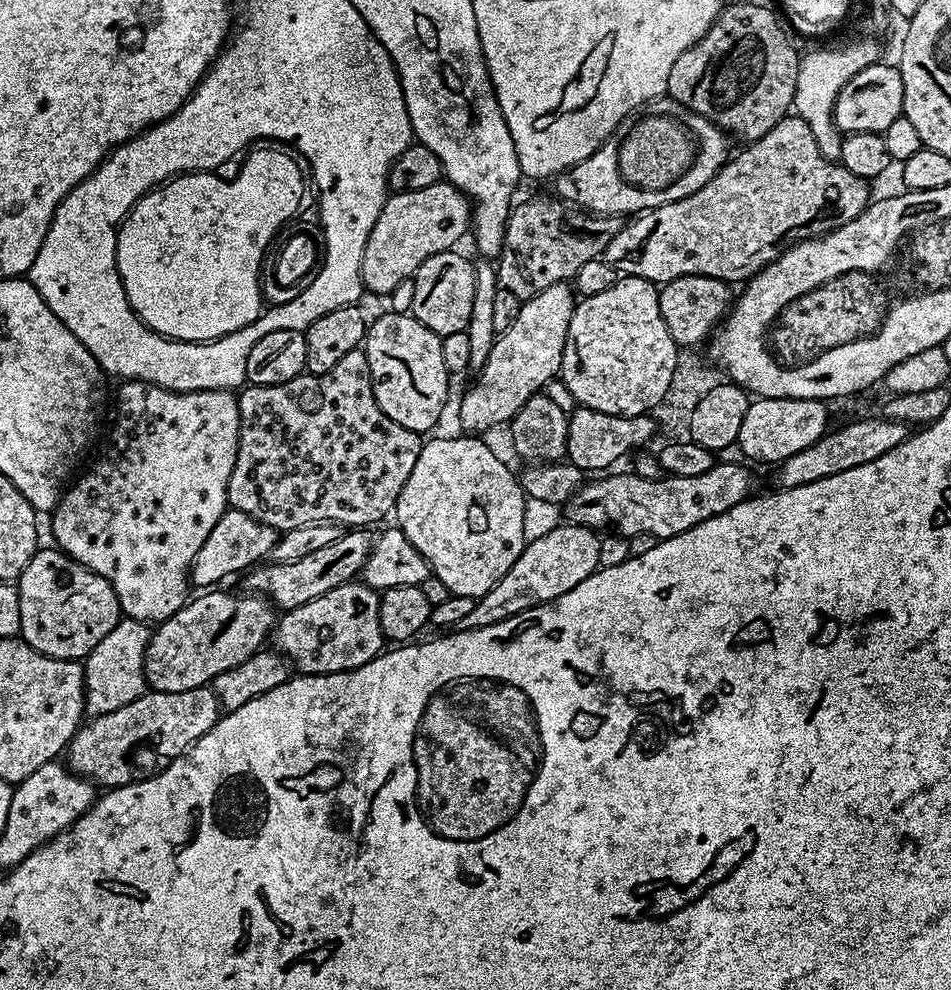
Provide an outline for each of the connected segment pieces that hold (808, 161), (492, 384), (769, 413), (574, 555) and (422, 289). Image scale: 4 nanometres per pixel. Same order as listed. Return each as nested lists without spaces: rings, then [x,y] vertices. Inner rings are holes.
[[[799,114],[784,116],[774,130],[741,147],[744,149],[728,159],[702,190],[694,190],[694,194],[678,202],[666,202],[629,219],[614,234],[602,259],[610,262],[621,277],[637,276],[657,286],[683,276],[709,276],[729,282],[751,280],[766,265],[774,263],[786,246],[797,240],[825,236],[858,218],[868,207],[869,181],[850,174],[835,159],[827,160],[819,147],[823,148],[807,120]]]
[[[568,282],[546,286],[546,290],[521,303],[518,318],[514,318],[514,326],[497,335],[496,341],[492,343],[490,358],[486,358],[484,365],[478,369],[477,376],[480,377],[473,382],[472,389],[460,400],[460,424],[464,427],[461,429],[465,433],[481,434],[492,426],[511,422],[518,414],[518,410],[522,410],[522,406],[530,402],[532,396],[543,393],[546,386],[557,379],[570,330],[570,318],[577,303],[573,285]]]
[[[756,398],[749,403],[746,419],[742,422],[738,448],[752,460],[783,462],[798,450],[817,444],[829,431],[829,405],[823,400],[795,400],[794,398]]]
[[[564,522],[550,531],[550,534],[545,534],[536,541],[527,541],[514,566],[510,566],[504,577],[486,595],[477,599],[474,610],[462,618],[458,625],[459,631],[494,626],[494,622],[502,622],[522,610],[557,600],[566,594],[566,590],[574,590],[578,582],[601,567],[600,540],[596,536],[599,535],[593,529]]]
[[[449,250],[439,252],[417,270],[414,279],[411,281],[412,308],[411,315],[415,316],[422,326],[426,326],[431,332],[443,338],[450,334],[468,331],[470,314],[474,310],[474,278],[476,269],[473,261],[459,256],[459,251]]]

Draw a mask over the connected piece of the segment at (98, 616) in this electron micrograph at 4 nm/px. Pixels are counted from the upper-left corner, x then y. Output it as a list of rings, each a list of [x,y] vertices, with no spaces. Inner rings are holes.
[[[52,546],[33,554],[20,576],[18,591],[19,635],[34,650],[59,660],[83,661],[122,619],[110,582]]]

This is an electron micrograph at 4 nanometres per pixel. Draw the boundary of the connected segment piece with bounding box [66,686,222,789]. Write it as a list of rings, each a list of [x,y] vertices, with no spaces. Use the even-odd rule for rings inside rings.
[[[211,687],[181,692],[148,690],[134,702],[110,714],[91,717],[69,742],[66,764],[77,776],[83,776],[97,785],[104,784],[105,789],[120,788],[123,784],[132,783],[134,779],[132,768],[128,765],[128,755],[139,744],[153,740],[164,758],[181,756],[194,741],[206,734],[206,730],[214,727],[221,715],[220,699]]]

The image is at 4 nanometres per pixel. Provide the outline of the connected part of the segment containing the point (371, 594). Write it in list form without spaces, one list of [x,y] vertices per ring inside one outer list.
[[[349,582],[306,602],[297,608],[289,608],[274,625],[275,651],[294,665],[295,671],[309,676],[320,676],[324,672],[345,672],[362,666],[379,656],[386,641],[382,626],[378,622],[380,592],[363,582]]]

